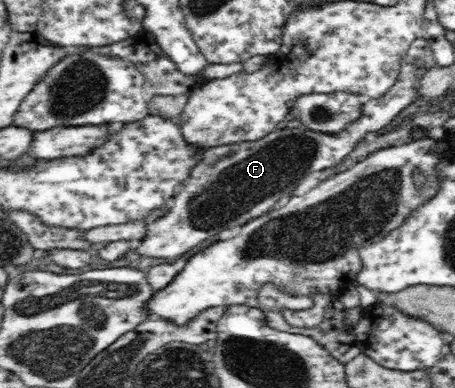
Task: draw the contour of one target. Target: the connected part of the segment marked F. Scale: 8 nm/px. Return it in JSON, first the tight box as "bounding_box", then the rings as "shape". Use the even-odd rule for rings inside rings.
{"bounding_box":[138,64,424,258],"shape":[[[402,64],[392,89],[381,98],[363,102],[362,116],[337,134],[315,132],[302,126],[285,127],[276,128],[271,134],[253,142],[202,148],[202,159],[171,198],[169,210],[162,217],[148,222],[146,237],[138,245],[139,254],[149,258],[186,257],[205,238],[227,228],[237,231],[252,219],[268,213],[307,174],[340,164],[366,134],[385,128],[407,106],[420,98],[418,86],[424,74],[423,68],[415,70],[413,74],[409,64]],[[229,150],[233,150],[233,155],[223,157]]]}

